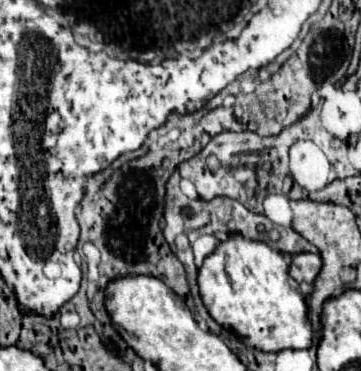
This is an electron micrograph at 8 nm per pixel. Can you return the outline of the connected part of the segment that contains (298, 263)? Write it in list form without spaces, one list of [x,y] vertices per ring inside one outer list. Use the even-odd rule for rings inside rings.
[[[310,252],[292,254],[292,262],[290,262],[290,270],[288,272],[296,282],[312,284],[316,274],[320,272],[320,256],[318,254],[310,254]]]

